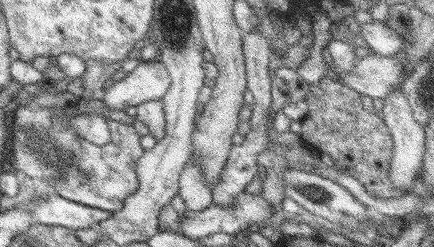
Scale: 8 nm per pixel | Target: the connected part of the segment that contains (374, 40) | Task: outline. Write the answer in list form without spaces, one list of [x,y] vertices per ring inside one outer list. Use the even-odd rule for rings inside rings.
[[[361,22],[360,35],[375,54],[394,56],[403,51],[405,43],[397,37],[397,33],[384,22]]]

